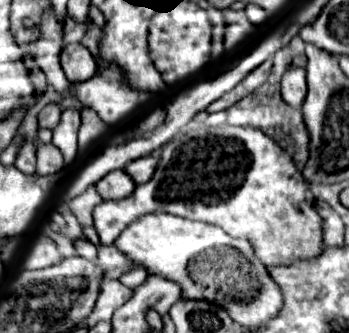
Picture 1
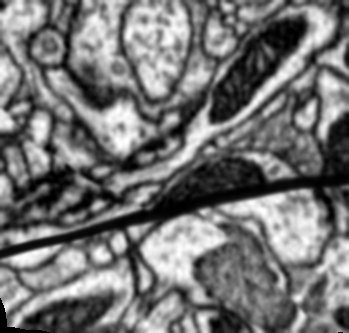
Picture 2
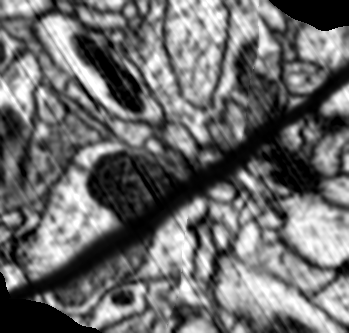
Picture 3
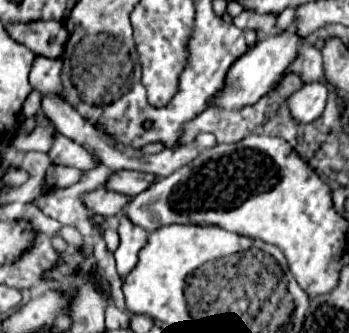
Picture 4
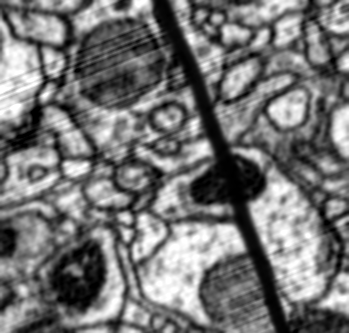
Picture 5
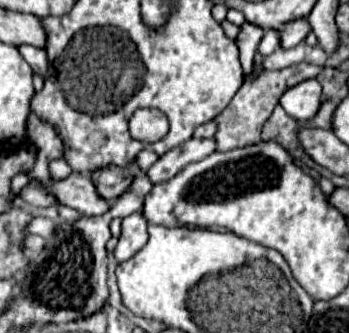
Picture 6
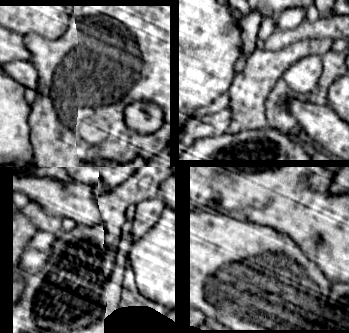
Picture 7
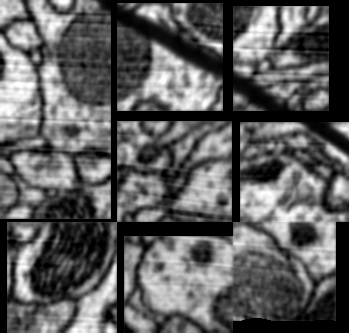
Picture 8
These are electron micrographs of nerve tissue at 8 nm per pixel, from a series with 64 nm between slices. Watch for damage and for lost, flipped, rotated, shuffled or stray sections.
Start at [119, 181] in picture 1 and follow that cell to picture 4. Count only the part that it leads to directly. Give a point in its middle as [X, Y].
[101, 201]

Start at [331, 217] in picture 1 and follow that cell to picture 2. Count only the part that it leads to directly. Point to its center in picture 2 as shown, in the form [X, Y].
[342, 211]

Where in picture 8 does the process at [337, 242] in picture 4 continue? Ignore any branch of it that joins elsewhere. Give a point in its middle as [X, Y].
[271, 200]

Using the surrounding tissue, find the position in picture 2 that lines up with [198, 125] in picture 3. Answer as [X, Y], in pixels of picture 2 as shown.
[158, 129]

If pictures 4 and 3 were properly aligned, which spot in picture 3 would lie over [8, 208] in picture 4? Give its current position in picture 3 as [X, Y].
[324, 200]

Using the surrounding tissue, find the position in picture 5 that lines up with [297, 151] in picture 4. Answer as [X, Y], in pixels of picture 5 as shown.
[278, 158]

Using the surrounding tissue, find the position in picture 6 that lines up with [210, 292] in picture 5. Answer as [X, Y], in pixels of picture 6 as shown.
[192, 298]

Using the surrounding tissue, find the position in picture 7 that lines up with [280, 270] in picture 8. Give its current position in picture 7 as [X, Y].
[299, 277]

